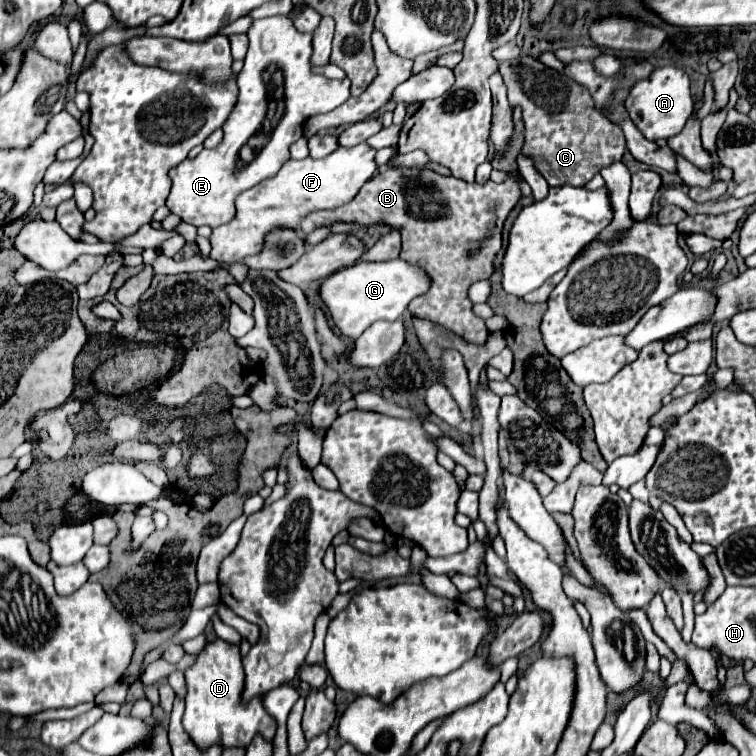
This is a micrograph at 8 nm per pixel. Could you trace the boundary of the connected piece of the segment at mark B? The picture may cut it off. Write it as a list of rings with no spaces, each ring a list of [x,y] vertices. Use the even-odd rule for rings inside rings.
[[[386,169],[364,183],[356,199],[340,209],[310,213],[300,223],[304,233],[318,227],[332,227],[338,221],[356,225],[384,223],[402,235],[400,257],[410,265],[422,267],[430,277],[430,289],[416,297],[408,311],[416,317],[426,317],[472,341],[486,341],[486,325],[472,313],[472,303],[466,295],[470,283],[488,279],[494,271],[494,259],[502,249],[502,225],[512,207],[520,199],[516,177],[510,175],[504,183],[488,181],[480,189],[472,189],[456,177],[442,177],[430,169]]]

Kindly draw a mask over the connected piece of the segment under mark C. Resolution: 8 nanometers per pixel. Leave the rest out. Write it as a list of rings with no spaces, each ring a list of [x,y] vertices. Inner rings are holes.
[[[520,55],[500,63],[500,75],[508,87],[510,107],[522,109],[524,145],[520,155],[534,161],[534,167],[550,187],[586,185],[600,169],[622,159],[626,139],[622,129],[596,113],[590,93],[564,73],[546,67],[542,61]]]

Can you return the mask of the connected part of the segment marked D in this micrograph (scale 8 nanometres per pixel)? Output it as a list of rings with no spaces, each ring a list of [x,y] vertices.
[[[222,639],[210,641],[196,655],[196,661],[184,671],[184,679],[186,679],[186,697],[184,697],[186,711],[182,717],[182,725],[188,731],[188,735],[198,741],[198,747],[208,747],[212,743],[220,743],[224,747],[248,747],[256,733],[262,733],[266,739],[274,737],[276,721],[260,705],[260,697],[254,697],[248,703],[240,703],[240,693],[244,687],[244,667],[242,667],[240,649],[236,645],[230,645]]]

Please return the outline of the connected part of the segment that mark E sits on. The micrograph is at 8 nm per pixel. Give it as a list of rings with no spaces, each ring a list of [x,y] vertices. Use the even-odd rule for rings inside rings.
[[[290,15],[256,19],[248,31],[248,39],[250,47],[244,59],[244,67],[238,73],[238,103],[222,125],[222,143],[214,149],[202,149],[194,159],[184,159],[170,171],[172,191],[166,199],[166,207],[170,209],[170,213],[178,215],[182,221],[194,227],[218,227],[232,221],[236,195],[278,173],[280,165],[290,159],[288,147],[302,137],[300,131],[304,121],[312,115],[328,113],[350,98],[348,78],[329,79],[324,75],[316,75],[310,69],[312,35],[300,33],[294,27],[294,19]],[[274,99],[280,99],[284,103],[284,115],[280,117],[276,127],[270,129],[268,141],[258,153],[258,159],[252,159],[252,163],[238,167],[236,161],[240,157],[240,149],[248,143],[250,137],[262,131],[268,115],[268,105]]]

